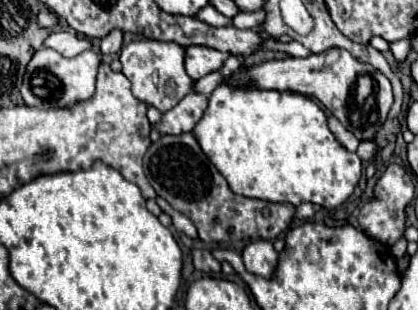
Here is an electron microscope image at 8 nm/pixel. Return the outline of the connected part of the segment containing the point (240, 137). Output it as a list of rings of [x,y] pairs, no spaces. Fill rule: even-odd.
[[[220,85],[214,89],[208,101],[208,109],[202,119],[192,129],[204,155],[214,163],[214,167],[224,175],[230,189],[236,195],[264,199],[274,203],[294,203],[304,201],[316,203],[326,209],[342,205],[354,191],[362,175],[362,161],[356,153],[346,151],[332,131],[328,129],[324,111],[300,93],[290,91],[260,91],[260,89],[230,89],[230,85]]]

